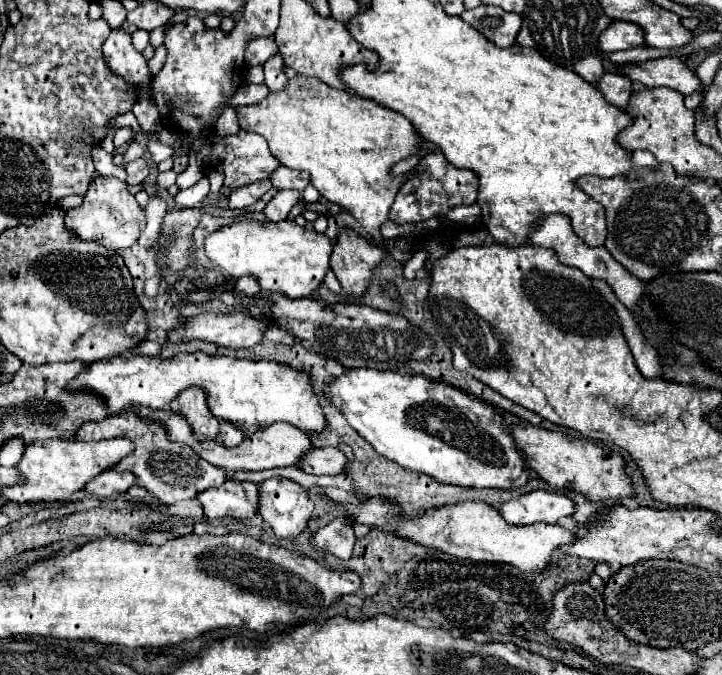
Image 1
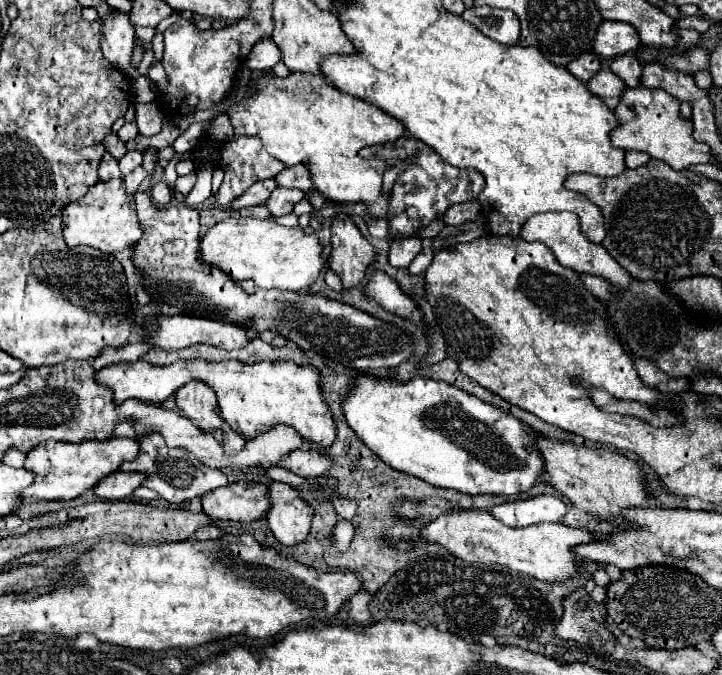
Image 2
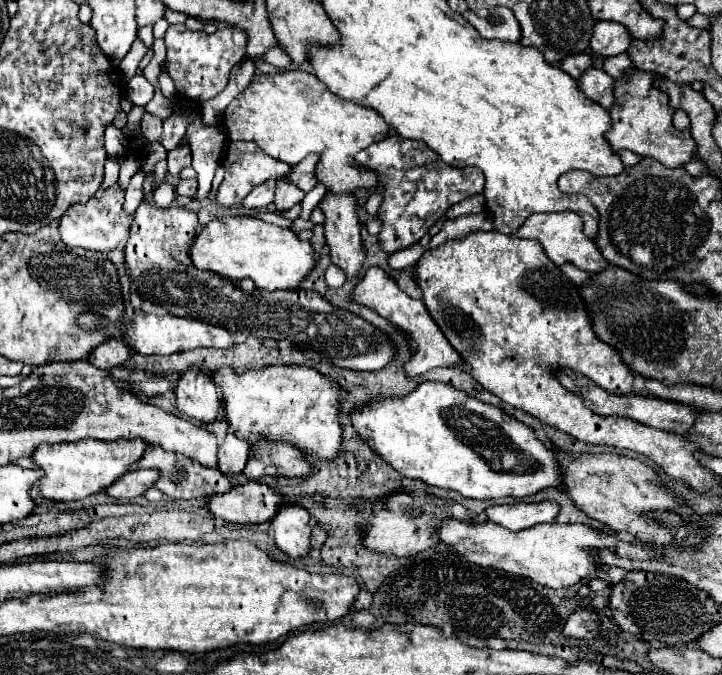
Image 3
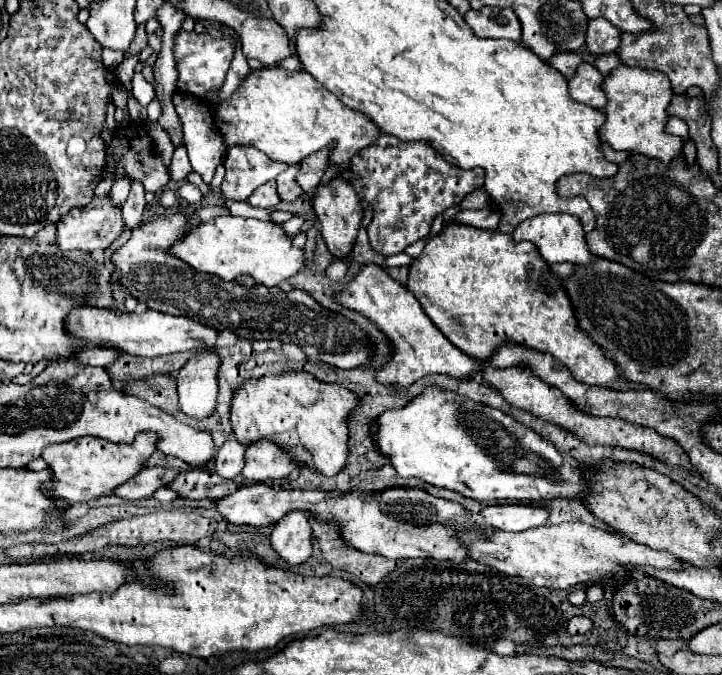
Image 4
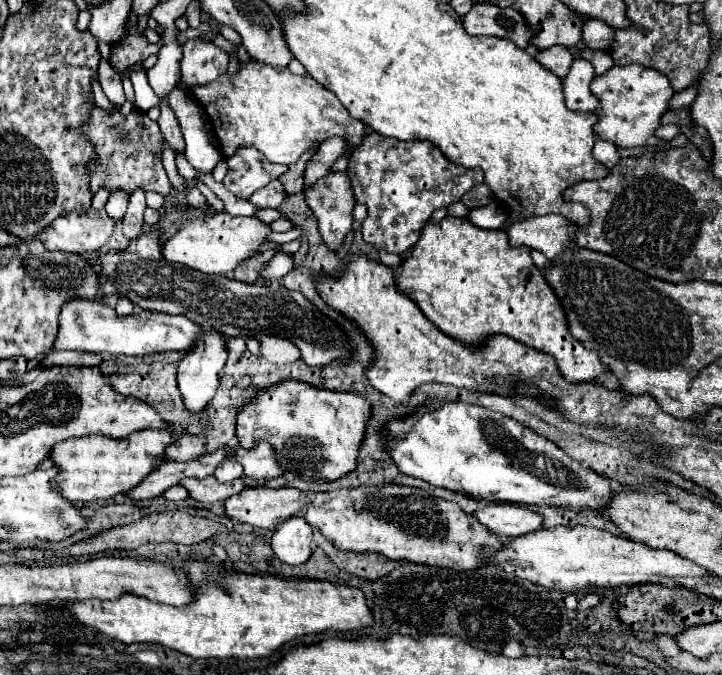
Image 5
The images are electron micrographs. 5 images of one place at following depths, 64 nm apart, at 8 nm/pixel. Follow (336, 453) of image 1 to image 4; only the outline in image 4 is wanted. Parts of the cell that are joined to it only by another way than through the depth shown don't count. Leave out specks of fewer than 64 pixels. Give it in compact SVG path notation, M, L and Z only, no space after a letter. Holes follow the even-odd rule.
M260 440L256 444L250 444L244 452L244 462L246 462L248 482L286 478L292 470L296 470L296 464L290 460L290 456L270 440Z

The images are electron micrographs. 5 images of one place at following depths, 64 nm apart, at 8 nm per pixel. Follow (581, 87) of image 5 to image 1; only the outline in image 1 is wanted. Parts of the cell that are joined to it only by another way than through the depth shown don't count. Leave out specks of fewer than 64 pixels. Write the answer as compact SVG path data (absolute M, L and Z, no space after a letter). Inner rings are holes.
M606 72L600 82L596 82L596 88L602 92L602 96L616 108L624 108L628 106L628 98L632 94L632 86L628 76L624 74L614 74L614 72Z

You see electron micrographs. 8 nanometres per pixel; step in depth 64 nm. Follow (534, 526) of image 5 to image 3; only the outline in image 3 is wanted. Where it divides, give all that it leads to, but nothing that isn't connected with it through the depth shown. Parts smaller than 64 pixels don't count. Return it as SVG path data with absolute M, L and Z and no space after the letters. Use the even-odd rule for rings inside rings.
M514 502L514 504L498 504L486 510L486 518L494 524L500 524L512 532L532 528L542 522L552 522L558 514L558 504L548 502Z

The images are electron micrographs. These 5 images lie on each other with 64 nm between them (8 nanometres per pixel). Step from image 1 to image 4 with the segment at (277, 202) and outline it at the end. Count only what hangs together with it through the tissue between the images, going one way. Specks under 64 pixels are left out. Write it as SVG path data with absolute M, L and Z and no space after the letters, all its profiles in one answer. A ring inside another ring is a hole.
M292 164L292 166L288 166L286 172L282 172L282 174L276 178L280 200L292 202L292 200L296 200L296 198L302 194L302 188L296 184L296 172L298 172L298 170L300 170L300 164Z

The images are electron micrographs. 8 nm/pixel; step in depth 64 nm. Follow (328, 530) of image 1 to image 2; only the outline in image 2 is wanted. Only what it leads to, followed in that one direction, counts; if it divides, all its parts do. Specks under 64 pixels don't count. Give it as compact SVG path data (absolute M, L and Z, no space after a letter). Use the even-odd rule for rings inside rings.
M340 520L334 526L334 544L338 550L348 550L348 542L352 540L352 524L348 520Z

